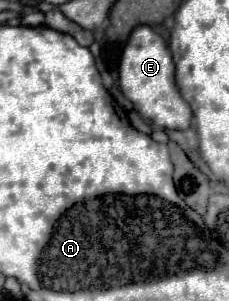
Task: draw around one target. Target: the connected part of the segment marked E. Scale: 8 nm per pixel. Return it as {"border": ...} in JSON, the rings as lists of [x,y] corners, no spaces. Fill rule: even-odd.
{"border":[[[138,26],[122,52],[120,90],[134,104],[136,112],[166,130],[186,130],[192,124],[192,110],[174,84],[174,62],[164,38],[150,26]]]}

